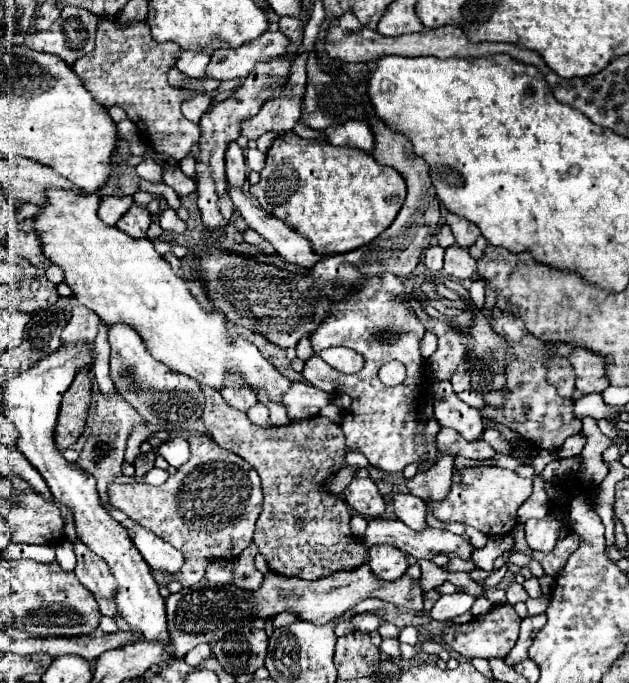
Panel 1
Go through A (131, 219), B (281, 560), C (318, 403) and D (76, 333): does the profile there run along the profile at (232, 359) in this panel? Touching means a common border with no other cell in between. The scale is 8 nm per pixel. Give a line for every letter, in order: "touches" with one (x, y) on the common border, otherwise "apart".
A: touches (127, 233)
B: touches (210, 386)
C: touches (284, 393)
D: touches (91, 310)

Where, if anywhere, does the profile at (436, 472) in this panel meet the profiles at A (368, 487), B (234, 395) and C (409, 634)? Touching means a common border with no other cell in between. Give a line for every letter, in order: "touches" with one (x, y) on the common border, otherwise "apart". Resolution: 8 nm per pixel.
A: apart
B: apart
C: apart

